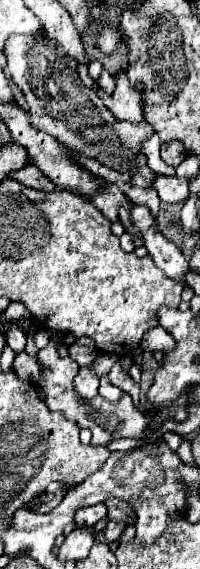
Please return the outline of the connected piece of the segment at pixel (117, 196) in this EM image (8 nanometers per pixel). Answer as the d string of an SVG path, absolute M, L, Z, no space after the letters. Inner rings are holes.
M107 184L101 194L91 198L91 204L97 206L107 220L111 220L111 222L119 220L119 222L123 222L125 228L131 228L131 224L129 224L131 200L115 184Z

